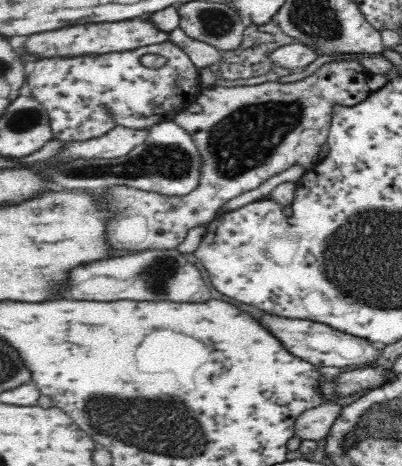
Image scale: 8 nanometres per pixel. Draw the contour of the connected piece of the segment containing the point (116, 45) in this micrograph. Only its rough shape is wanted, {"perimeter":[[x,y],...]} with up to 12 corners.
{"perimeter":[[150,22],[82,24],[30,36],[40,58],[124,52],[166,42]]}

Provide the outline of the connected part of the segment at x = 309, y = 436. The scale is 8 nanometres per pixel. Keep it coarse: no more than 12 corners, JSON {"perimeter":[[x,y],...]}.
{"perimeter":[[322,404],[296,420],[296,436],[322,444],[342,406]]}

